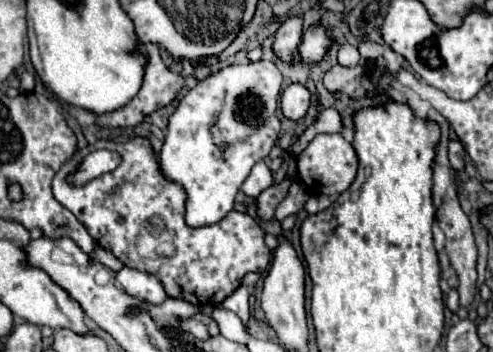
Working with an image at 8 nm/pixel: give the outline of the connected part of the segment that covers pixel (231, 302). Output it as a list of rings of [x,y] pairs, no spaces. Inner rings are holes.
[[[240,286],[234,294],[230,294],[219,306],[236,312],[242,318],[244,324],[250,320],[250,306],[248,306],[248,290],[246,290],[246,286]]]

